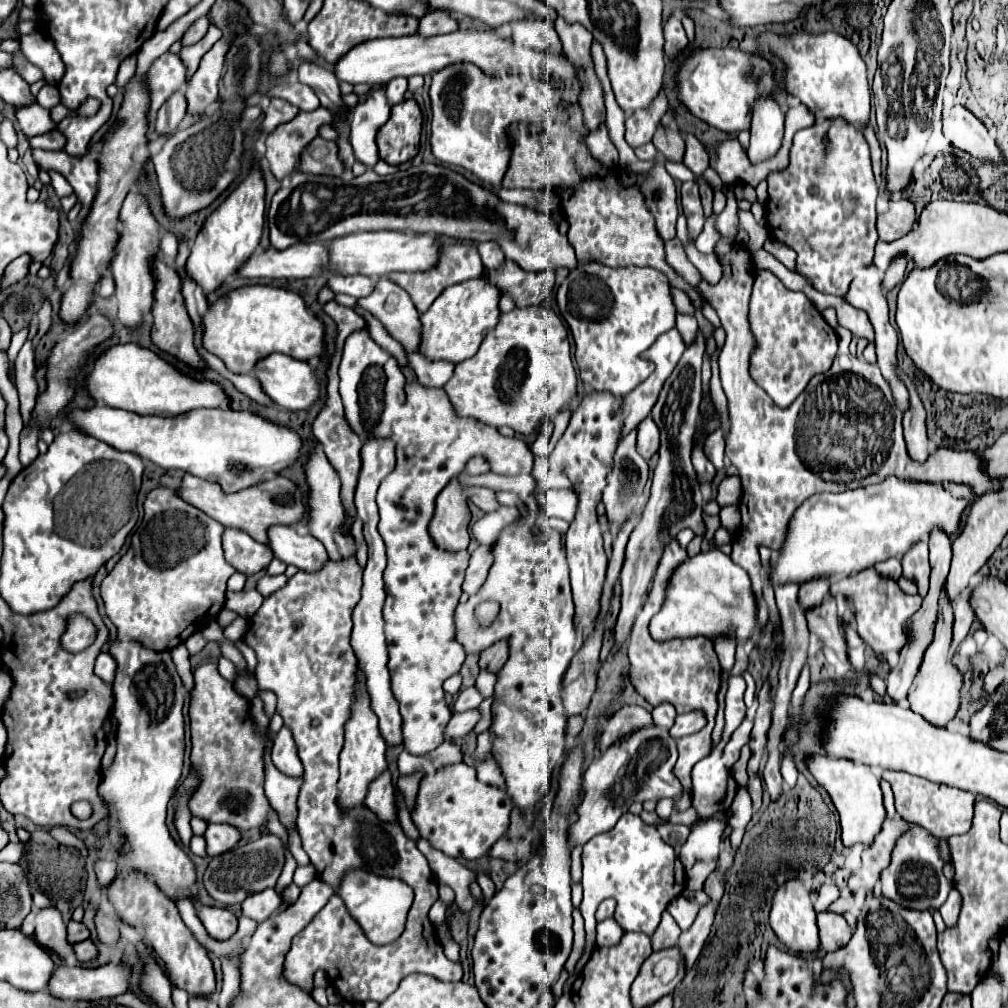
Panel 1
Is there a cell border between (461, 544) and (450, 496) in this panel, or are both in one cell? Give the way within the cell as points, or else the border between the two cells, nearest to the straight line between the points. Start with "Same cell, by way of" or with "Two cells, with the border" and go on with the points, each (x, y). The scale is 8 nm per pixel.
Same cell, by way of (459, 520)

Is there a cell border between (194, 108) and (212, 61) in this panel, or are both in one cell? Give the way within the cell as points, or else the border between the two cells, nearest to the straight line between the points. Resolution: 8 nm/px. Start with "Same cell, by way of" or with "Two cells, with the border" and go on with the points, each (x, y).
Same cell, by way of (192, 97)

